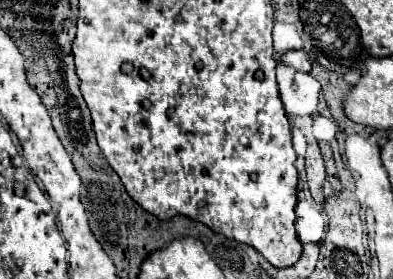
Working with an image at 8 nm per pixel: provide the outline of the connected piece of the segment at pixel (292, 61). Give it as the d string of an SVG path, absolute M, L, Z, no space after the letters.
M290 50L282 56L282 62L296 68L296 70L302 70L302 72L310 72L312 66L310 66L310 58L304 50Z

